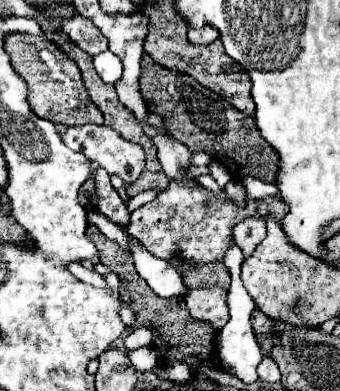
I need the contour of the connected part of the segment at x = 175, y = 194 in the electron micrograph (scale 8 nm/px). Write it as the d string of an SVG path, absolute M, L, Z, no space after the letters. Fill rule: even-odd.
M171 181L169 187L161 191L155 201L131 213L133 223L127 227L127 233L139 239L143 247L159 259L181 259L195 265L223 261L225 251L233 243L233 227L239 221L259 213L263 219L273 217L281 225L283 217L289 213L287 203L283 203L279 195L267 195L263 199L253 199L251 195L245 195L245 201L245 207L237 207L227 195L217 197L197 183Z

